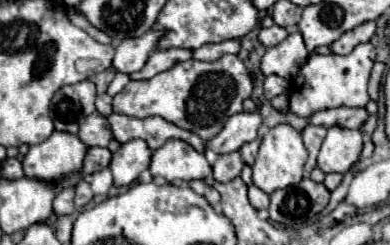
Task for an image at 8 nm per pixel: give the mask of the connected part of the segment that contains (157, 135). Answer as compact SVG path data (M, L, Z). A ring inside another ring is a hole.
M113 113L109 117L109 123L111 123L113 139L119 143L127 143L131 139L143 139L149 145L149 149L159 149L169 139L181 139L181 141L189 143L193 149L197 149L199 153L203 153L203 149L205 149L205 143L199 135L195 135L187 129L181 129L161 117L135 119L135 117Z

